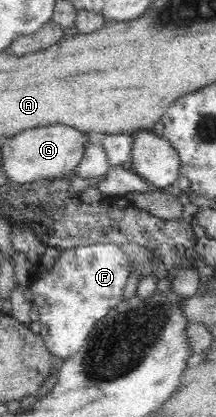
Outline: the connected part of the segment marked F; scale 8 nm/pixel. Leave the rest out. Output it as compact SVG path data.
M94 243L63 250L49 273L43 273L29 285L32 307L39 311L40 333L46 348L63 360L77 353L97 322L122 303L129 273L125 252L118 245Z

